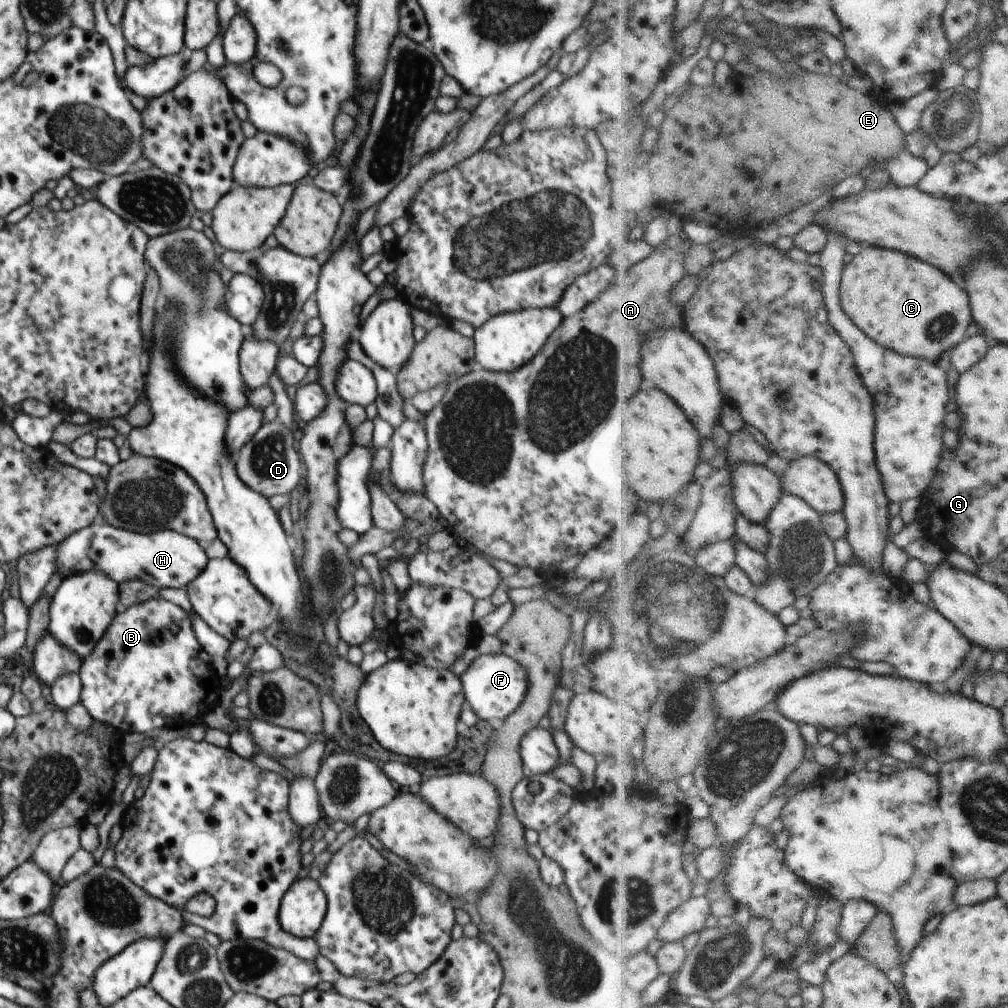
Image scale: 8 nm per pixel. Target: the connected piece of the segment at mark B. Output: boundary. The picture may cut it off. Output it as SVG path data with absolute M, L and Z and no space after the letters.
M154 597L146 602L132 605L127 609L120 609L112 619L110 626L106 629L104 636L98 641L98 644L85 656L78 674L81 678L81 699L80 703L88 710L94 721L100 722L111 730L118 730L124 733L140 732L140 734L150 734L152 730L176 725L190 725L191 720L202 715L205 709L209 706L212 695L209 687L209 673L207 664L198 657L198 653L202 650L199 640L196 638L196 633L192 628L190 612L175 605L171 601L161 597Z

